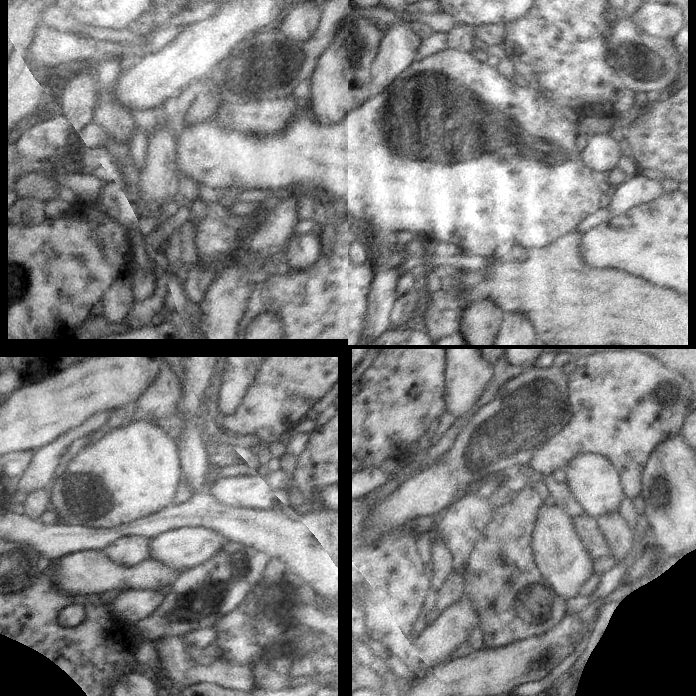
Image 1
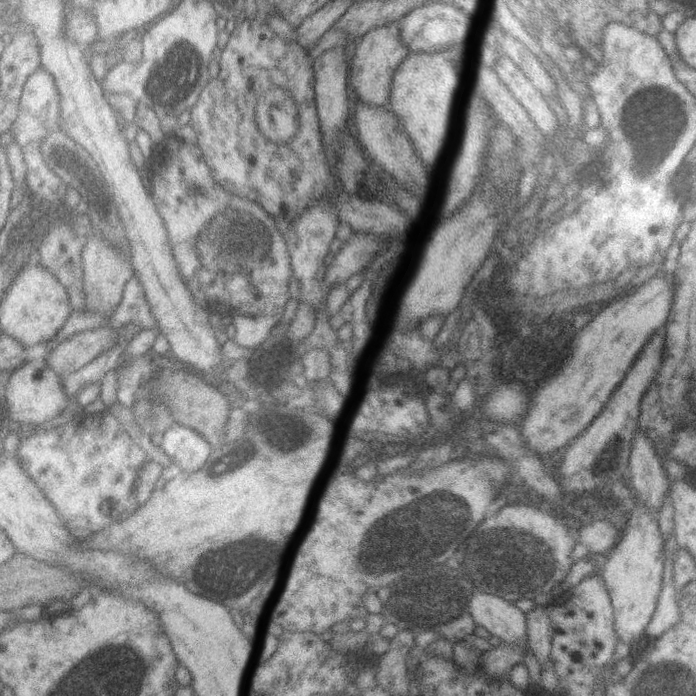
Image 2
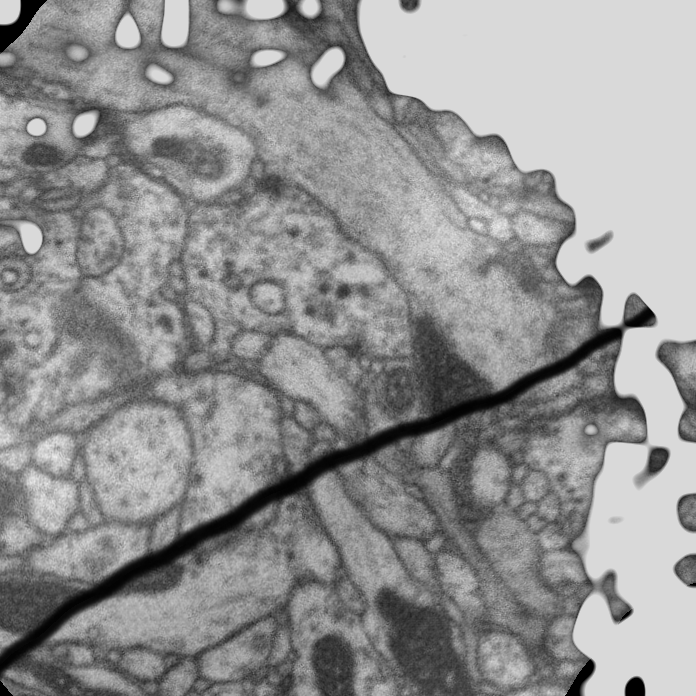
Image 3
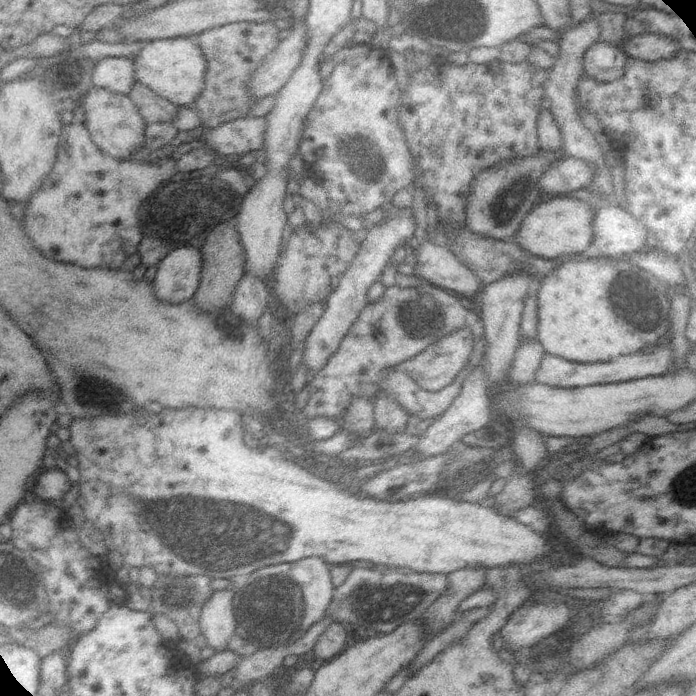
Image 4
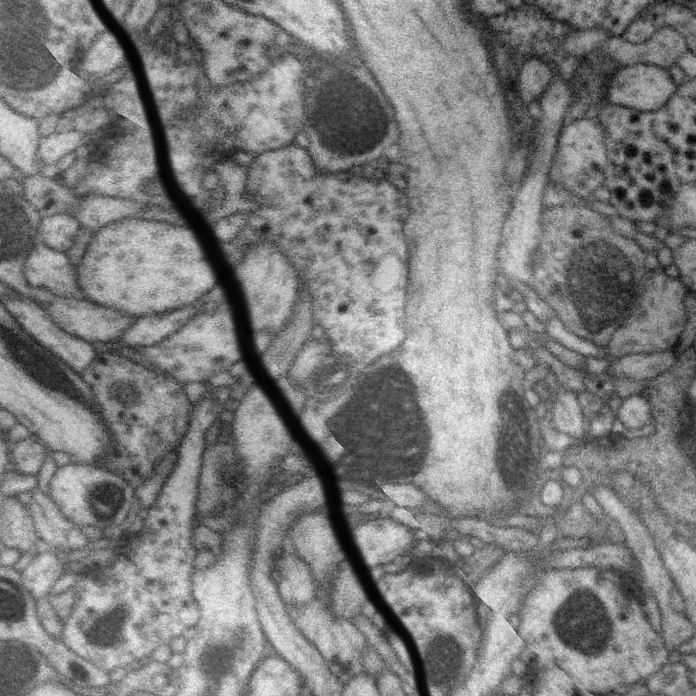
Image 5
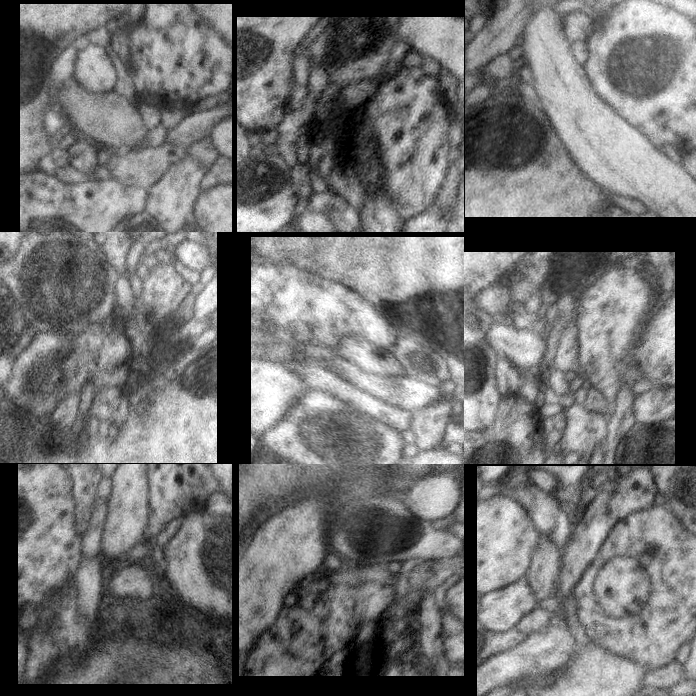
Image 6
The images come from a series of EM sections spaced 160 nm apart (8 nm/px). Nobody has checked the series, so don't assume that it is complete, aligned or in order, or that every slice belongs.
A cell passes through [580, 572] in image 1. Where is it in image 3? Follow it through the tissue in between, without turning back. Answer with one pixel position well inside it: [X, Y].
[504, 660]

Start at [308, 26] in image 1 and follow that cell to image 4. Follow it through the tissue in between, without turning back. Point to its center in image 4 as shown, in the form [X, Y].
[332, 640]

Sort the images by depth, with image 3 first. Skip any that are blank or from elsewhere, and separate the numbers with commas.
3, 5, 6, 2, 4, 1

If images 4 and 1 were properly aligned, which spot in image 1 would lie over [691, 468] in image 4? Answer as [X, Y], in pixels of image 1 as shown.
[18, 309]

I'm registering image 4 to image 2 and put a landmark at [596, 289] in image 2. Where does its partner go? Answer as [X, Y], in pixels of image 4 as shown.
[568, 518]

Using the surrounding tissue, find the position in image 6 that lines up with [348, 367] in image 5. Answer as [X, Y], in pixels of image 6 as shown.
[407, 349]

